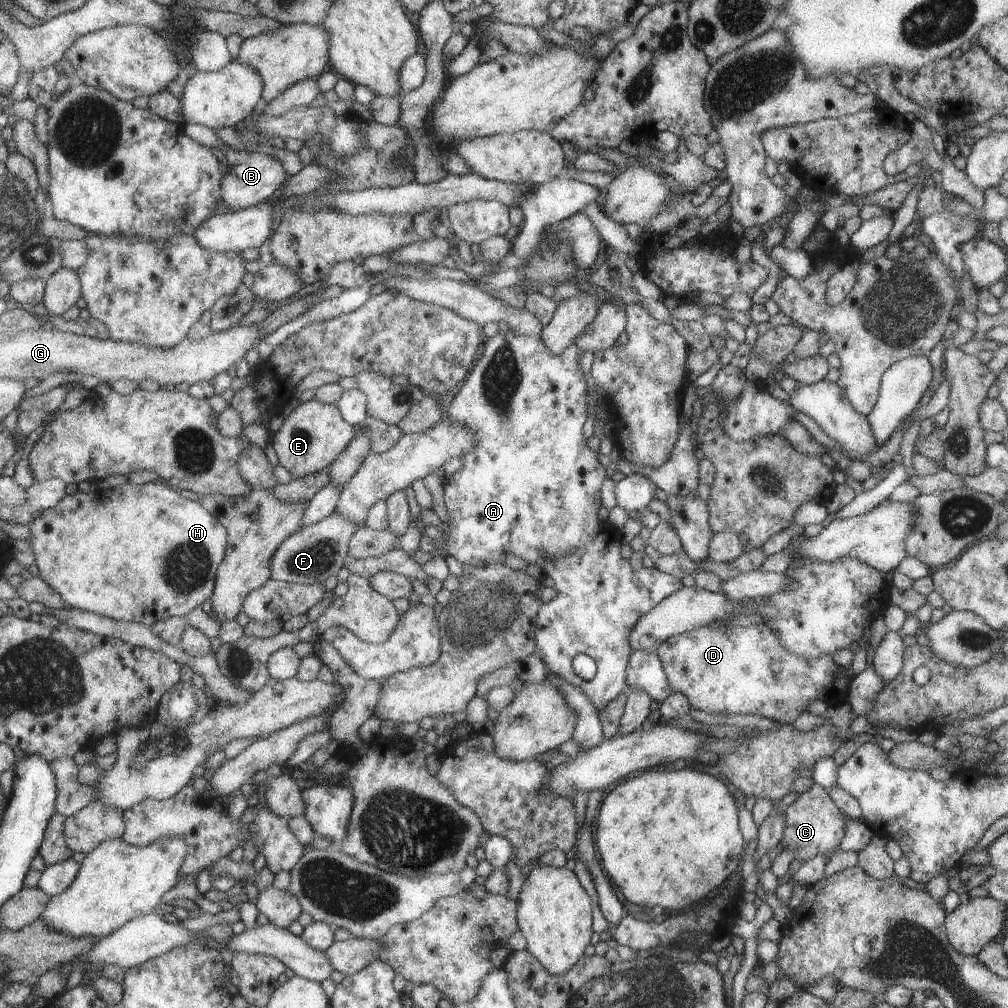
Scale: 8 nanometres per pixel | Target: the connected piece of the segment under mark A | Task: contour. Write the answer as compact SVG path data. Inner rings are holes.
M507 329L504 334L497 331L485 342L483 352L480 352L479 358L470 368L461 389L452 398L445 413L446 417L463 423L474 434L476 445L468 453L458 457L463 463L462 468L453 472L449 476L449 482L443 484L444 504L447 514L451 518L444 546L448 554L453 556L457 562L469 566L475 566L479 563L503 562L504 553L511 553L523 559L527 564L536 564L544 576L553 580L552 588L556 592L555 596L538 608L537 618L534 620L536 654L549 668L549 673L553 673L560 679L576 686L599 712L617 694L627 690L626 666L631 654L633 654L630 649L629 634L633 630L634 624L641 616L647 614L650 608L657 606L667 595L677 591L681 583L679 578L661 572L659 569L641 567L633 570L627 556L623 556L623 541L619 530L607 521L599 520L599 507L601 506L599 492L603 492L603 480L608 478L607 464L603 464L603 460L599 460L599 452L595 452L595 448L591 448L591 444L587 444L587 436L583 436L583 428L587 428L587 420L591 420L591 412L587 412L587 376L582 374L582 369L578 365L579 359L582 359L582 352L583 350L573 342L565 350L554 355L543 344L540 335L516 335L511 329ZM576 654L586 654L591 657L596 666L593 678L583 680L573 673L571 660Z

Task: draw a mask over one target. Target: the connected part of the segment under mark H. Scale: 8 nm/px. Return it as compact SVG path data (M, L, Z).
M160 481L68 494L29 526L41 578L73 608L150 627L163 619L182 617L207 600L214 590L215 568L226 552L227 529L221 522L198 502L185 499L170 484Z

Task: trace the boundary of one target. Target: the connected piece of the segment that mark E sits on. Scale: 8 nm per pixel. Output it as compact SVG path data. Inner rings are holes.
M313 398L286 412L281 426L270 434L270 442L278 458L278 464L285 468L293 479L329 467L353 438L353 426L343 420L335 404L323 404Z

